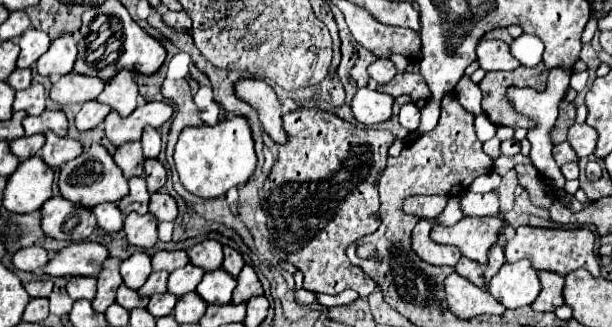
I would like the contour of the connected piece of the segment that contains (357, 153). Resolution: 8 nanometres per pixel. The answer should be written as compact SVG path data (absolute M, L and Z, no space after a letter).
M302 107L282 115L282 121L288 141L284 145L276 145L276 163L262 185L262 205L268 217L266 227L274 253L304 273L304 289L308 291L336 295L344 289L354 289L360 297L368 297L376 289L376 283L364 275L360 267L354 267L348 261L346 249L380 227L378 179L386 167L388 149L394 143L394 137L390 131L364 129L322 109Z

